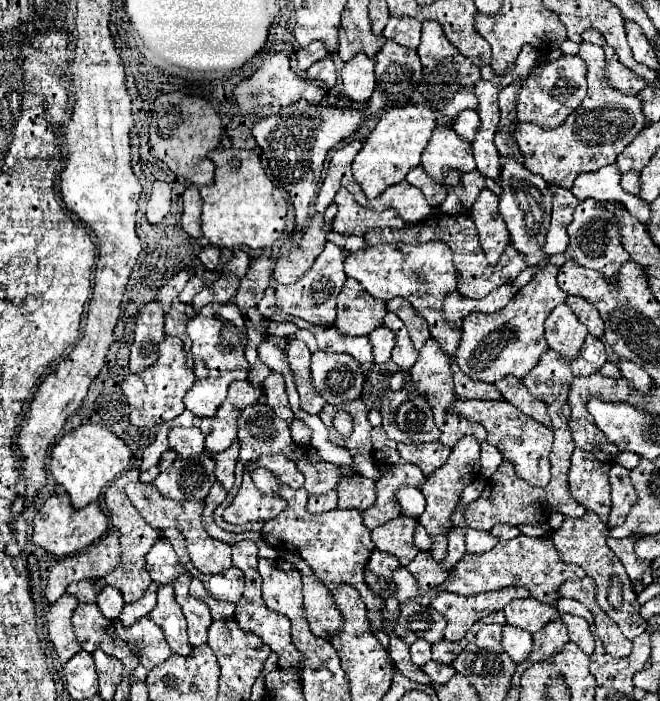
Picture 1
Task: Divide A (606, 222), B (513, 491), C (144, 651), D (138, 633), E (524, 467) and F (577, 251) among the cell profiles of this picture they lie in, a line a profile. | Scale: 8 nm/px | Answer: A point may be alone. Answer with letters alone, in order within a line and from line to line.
A F
B
C D
E

